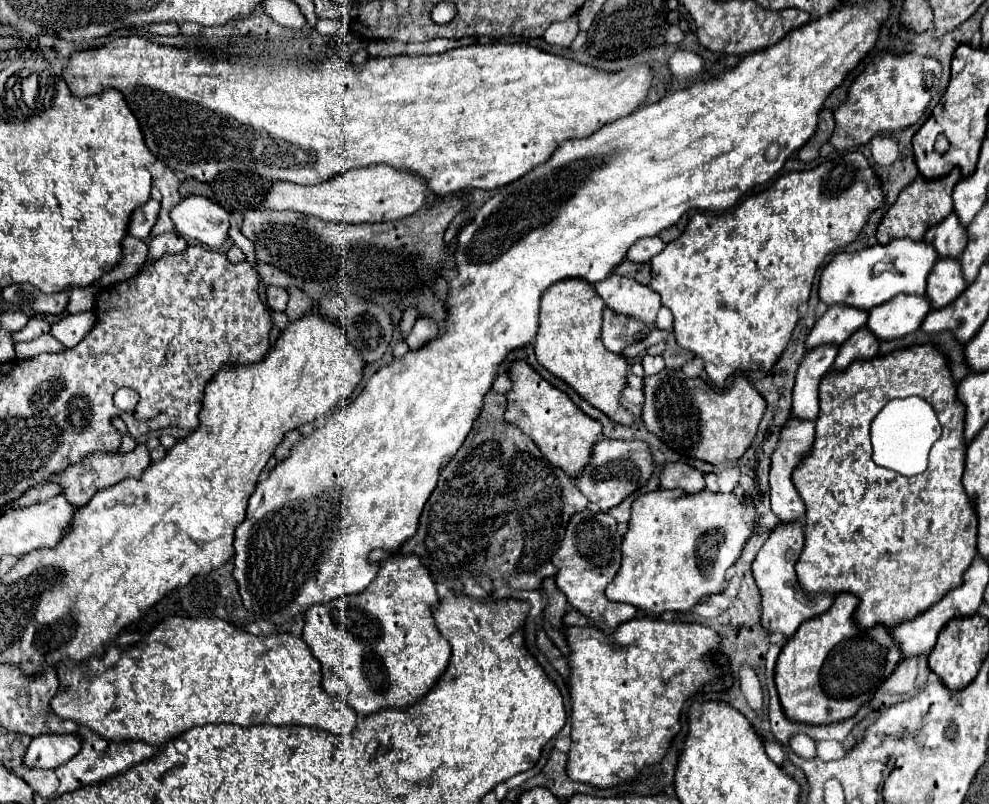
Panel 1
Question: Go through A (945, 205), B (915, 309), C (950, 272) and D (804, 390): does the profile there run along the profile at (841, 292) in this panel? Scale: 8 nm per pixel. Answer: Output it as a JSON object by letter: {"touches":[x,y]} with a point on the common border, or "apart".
{"A":{"touches":[902,238]},"B":{"touches":[895,297]},"C":{"touches":[927,276]},"D":"apart"}

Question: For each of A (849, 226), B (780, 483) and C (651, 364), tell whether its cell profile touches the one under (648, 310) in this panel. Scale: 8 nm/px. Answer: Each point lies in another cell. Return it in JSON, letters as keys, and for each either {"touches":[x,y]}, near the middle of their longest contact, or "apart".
{"A":{"touches":[657,292]},"B":"apart","C":"apart"}

